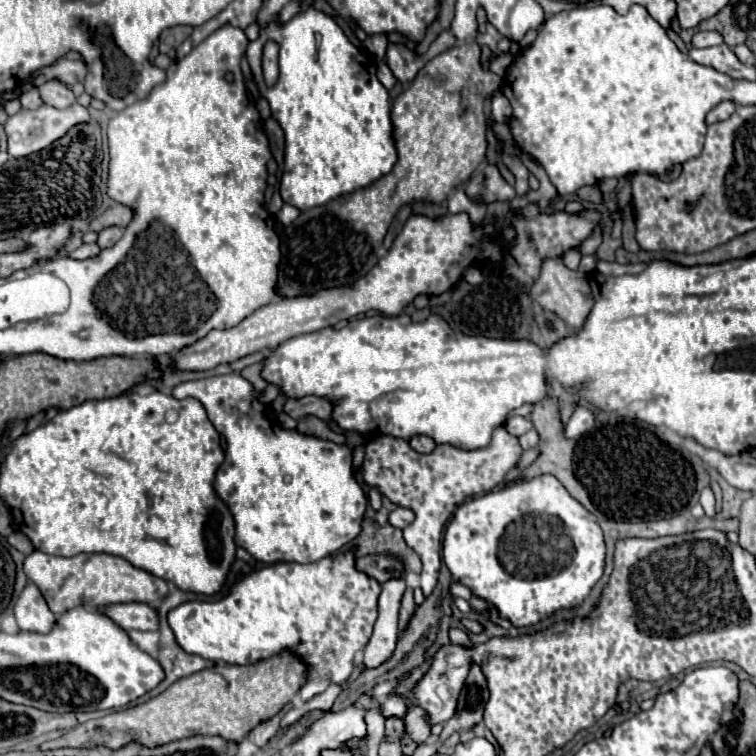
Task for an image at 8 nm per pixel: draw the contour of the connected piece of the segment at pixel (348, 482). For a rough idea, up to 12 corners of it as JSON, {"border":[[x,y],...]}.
{"border":[[238,373],[180,383],[226,457],[214,489],[256,561],[360,533],[346,445],[284,429]]}

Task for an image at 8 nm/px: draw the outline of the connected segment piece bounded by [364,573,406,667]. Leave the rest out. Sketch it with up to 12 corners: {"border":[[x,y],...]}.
{"border":[[406,575],[388,579],[364,665],[384,663],[398,639],[398,607]]}

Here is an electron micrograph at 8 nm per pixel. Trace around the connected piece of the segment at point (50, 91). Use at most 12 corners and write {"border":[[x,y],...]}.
{"border":[[56,81],[40,87],[46,105],[66,109],[76,103],[74,93]]}

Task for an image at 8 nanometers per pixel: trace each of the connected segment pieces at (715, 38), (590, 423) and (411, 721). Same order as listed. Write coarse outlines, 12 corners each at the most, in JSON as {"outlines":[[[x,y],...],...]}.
{"outlines":[[[698,31],[692,47],[720,45],[722,37],[714,31]],[[576,407],[566,427],[566,437],[592,432],[596,415],[588,407]],[[422,709],[406,715],[410,737],[422,743],[430,737],[430,725]]]}

